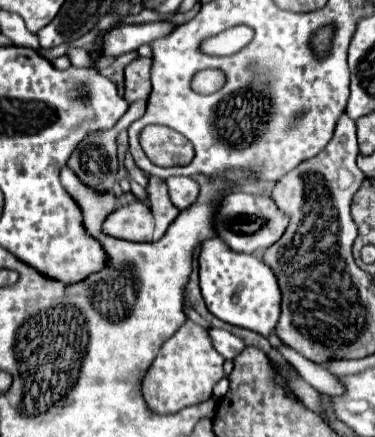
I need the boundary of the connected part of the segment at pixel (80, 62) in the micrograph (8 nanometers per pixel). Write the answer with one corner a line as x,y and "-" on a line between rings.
70,46
66,54
68,54
72,66
76,66
76,68
88,68
88,66
90,66
90,56
88,56
88,52
86,52
84,48
74,48
74,46

